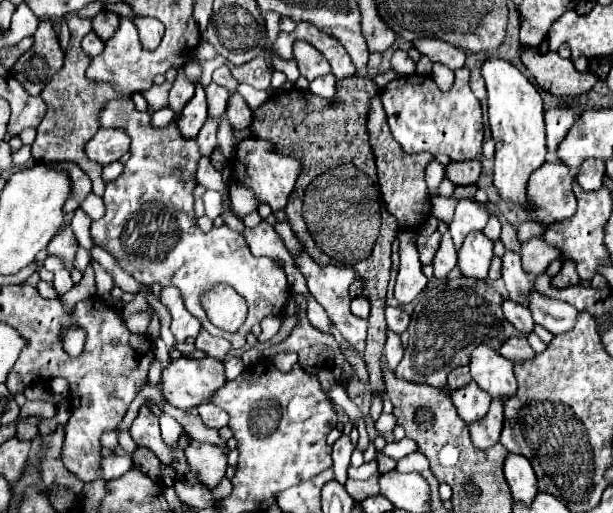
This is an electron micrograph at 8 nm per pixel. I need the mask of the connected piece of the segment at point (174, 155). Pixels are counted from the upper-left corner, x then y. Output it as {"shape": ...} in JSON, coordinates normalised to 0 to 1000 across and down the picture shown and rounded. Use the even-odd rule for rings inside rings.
{"shape":[[[215,191],[176,195],[160,222],[160,242],[166,250],[202,253],[215,281],[212,312],[206,316],[202,335],[173,359],[173,421],[160,433],[150,433],[147,444],[153,476],[179,491],[196,522],[219,538],[228,554],[248,558],[258,550],[264,558],[287,558],[297,573],[297,585],[303,589],[303,604],[330,628],[333,643],[339,643],[346,655],[375,663],[378,678],[401,674],[401,647],[414,632],[424,632],[431,616],[460,616],[473,561],[450,511],[408,495],[395,452],[375,448],[372,441],[359,441],[343,452],[330,452],[323,444],[313,374],[323,359],[320,327],[330,300],[323,292],[320,269],[303,273],[294,261],[290,222],[271,250],[248,250],[241,218],[222,214]],[[352,550],[375,554],[405,589],[401,628],[385,647],[359,647],[359,639],[346,635],[326,593],[326,569]]]}

